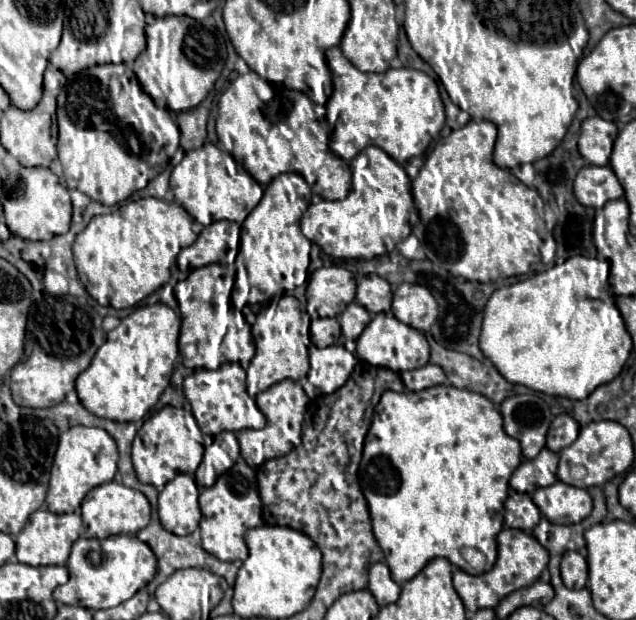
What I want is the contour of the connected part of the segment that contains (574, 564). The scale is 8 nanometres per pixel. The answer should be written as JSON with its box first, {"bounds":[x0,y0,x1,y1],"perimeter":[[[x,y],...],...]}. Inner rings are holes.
{"bounds":[561,551,587,589],"perimeter":[[[567,551],[561,561],[561,577],[569,589],[583,589],[587,585],[587,561],[577,551]]]}

